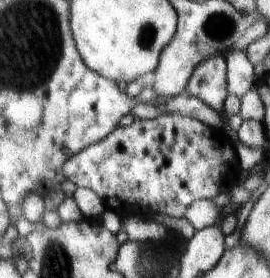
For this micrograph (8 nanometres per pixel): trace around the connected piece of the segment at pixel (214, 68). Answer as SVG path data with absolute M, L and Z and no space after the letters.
M223 55L203 59L193 69L193 75L189 77L185 89L192 97L201 99L223 115L229 95L227 59Z

